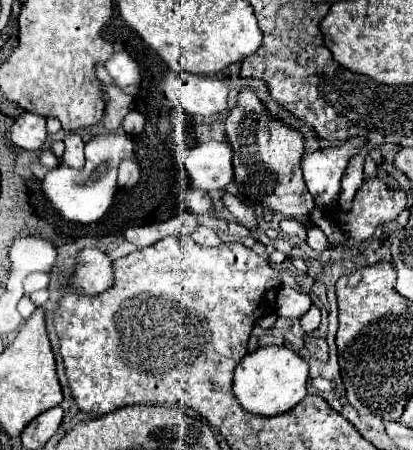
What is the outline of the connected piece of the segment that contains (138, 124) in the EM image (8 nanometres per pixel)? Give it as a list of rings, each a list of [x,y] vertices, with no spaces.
[[[132,110],[130,114],[124,116],[124,120],[122,120],[122,128],[124,128],[124,132],[130,134],[130,136],[132,136],[132,134],[140,134],[142,128],[144,128],[144,116],[142,116],[140,112]]]

